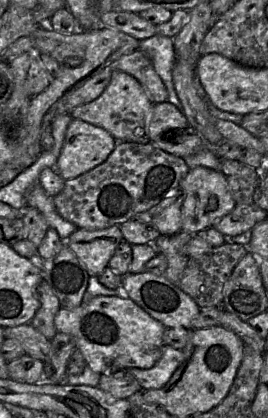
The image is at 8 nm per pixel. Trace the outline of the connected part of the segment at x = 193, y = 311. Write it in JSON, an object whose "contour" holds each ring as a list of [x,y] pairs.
{"contour":[[[145,271],[137,274],[129,272],[123,276],[122,287],[129,299],[163,325],[163,346],[181,350],[186,346],[194,331],[193,320],[200,312],[200,307],[186,293],[164,275]]]}

